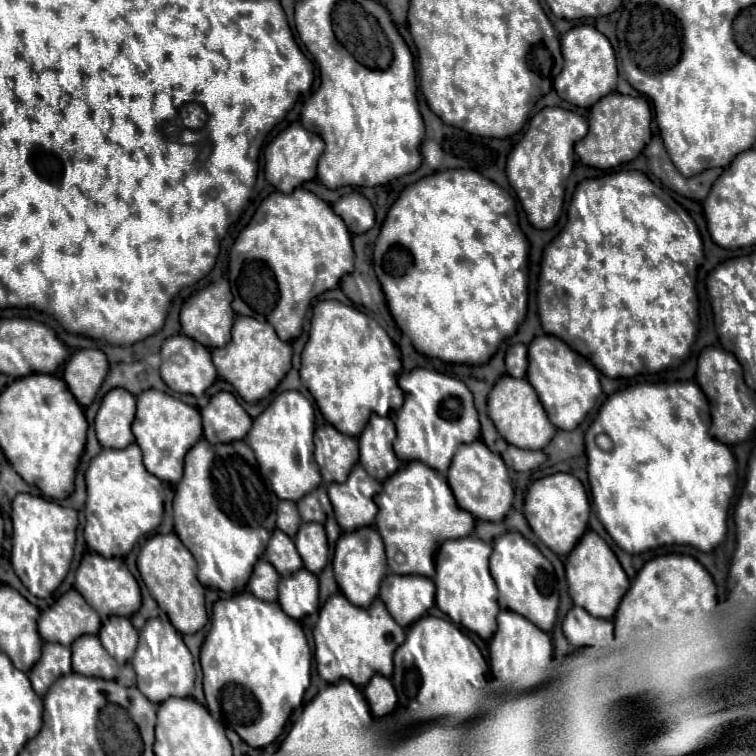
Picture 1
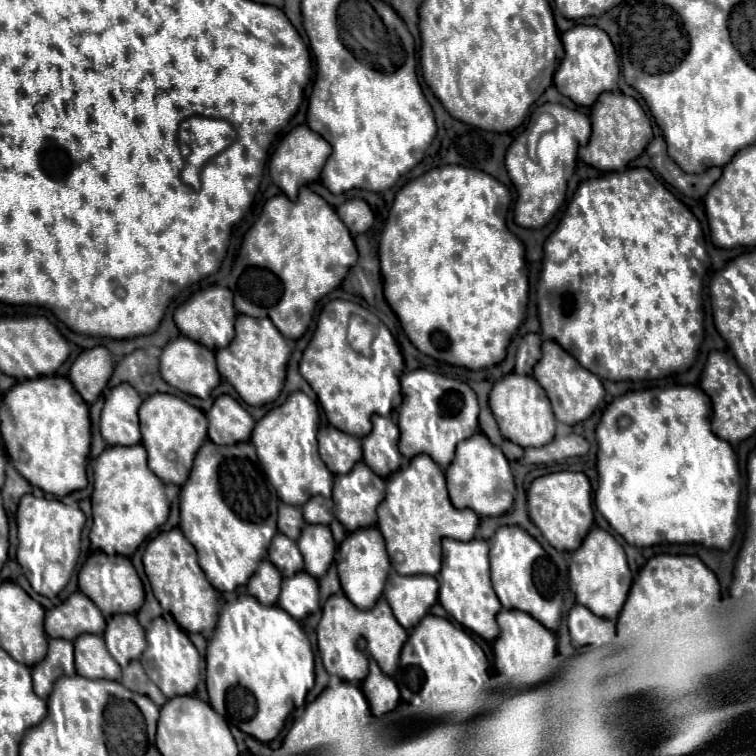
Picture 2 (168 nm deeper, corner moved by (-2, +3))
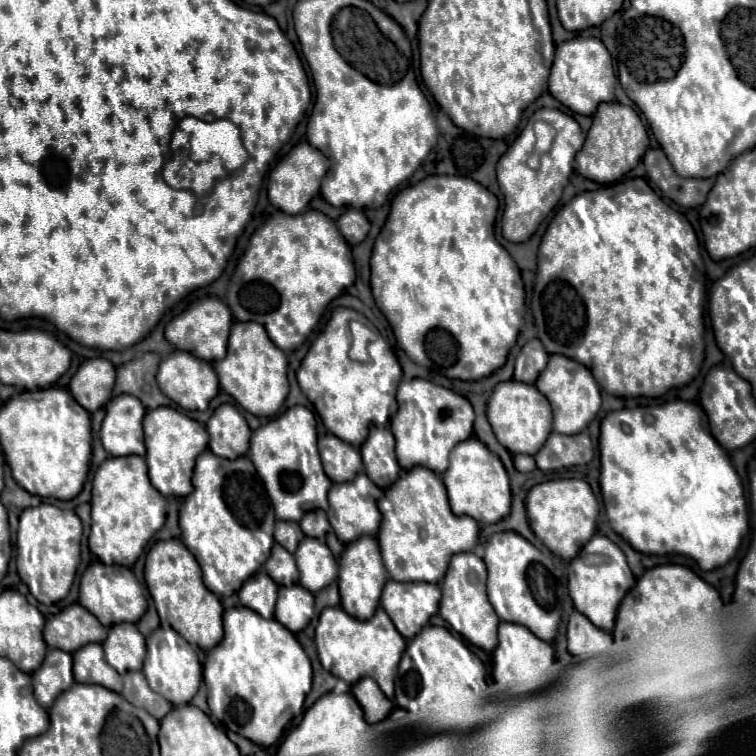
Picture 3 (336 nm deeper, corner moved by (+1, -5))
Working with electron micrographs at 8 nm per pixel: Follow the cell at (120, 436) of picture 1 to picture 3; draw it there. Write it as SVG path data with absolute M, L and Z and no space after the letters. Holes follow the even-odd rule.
M134 395L112 397L106 405L100 439L111 456L144 455L142 417L146 407Z

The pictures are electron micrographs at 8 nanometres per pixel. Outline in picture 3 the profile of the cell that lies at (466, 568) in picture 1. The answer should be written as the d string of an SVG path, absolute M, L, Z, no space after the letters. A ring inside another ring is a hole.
M456 553L450 559L448 571L440 581L442 601L440 601L440 617L448 621L448 625L458 631L472 645L482 647L486 651L496 649L496 627L500 623L496 611L488 603L486 597L486 567L484 561L476 553Z

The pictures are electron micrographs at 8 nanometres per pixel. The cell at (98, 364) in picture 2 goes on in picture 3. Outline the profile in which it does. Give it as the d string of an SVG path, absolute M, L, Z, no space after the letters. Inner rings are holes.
M102 357L84 361L70 379L70 393L90 413L100 409L114 387L114 365Z

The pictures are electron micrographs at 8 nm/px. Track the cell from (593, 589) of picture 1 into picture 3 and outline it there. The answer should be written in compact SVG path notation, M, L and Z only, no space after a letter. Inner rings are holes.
M596 533L582 547L580 555L576 559L572 559L570 567L568 567L568 591L574 601L574 607L582 615L586 615L592 623L596 623L596 627L600 627L608 633L614 629L614 619L616 619L620 601L634 587L634 583L636 583L636 579L626 563L624 553L620 551L620 547L600 533Z

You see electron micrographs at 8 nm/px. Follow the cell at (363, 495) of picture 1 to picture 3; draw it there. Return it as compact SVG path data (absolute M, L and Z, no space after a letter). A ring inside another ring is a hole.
M362 471L356 475L356 479L348 483L334 483L328 491L329 509L327 517L331 527L334 527L338 539L342 543L350 543L352 539L360 535L376 535L380 525L380 511L378 511L378 499L384 495L380 487L376 487L368 475Z

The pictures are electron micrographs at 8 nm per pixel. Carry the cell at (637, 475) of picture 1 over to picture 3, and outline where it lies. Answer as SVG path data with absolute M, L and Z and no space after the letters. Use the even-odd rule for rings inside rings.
M674 399L650 407L610 411L600 425L600 489L610 527L640 553L690 555L700 569L726 565L748 531L748 511L738 473L702 425L702 407Z

